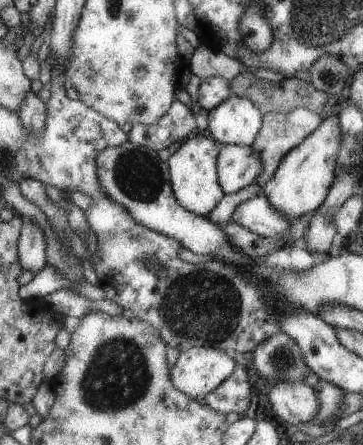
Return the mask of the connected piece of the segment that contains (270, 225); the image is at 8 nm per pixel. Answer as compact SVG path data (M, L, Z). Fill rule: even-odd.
M262 192L237 206L232 221L263 238L283 238L292 221L281 214Z

